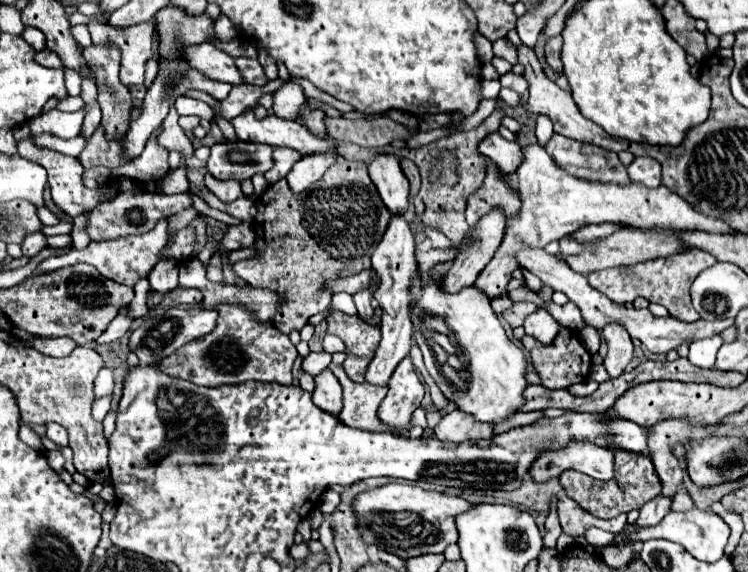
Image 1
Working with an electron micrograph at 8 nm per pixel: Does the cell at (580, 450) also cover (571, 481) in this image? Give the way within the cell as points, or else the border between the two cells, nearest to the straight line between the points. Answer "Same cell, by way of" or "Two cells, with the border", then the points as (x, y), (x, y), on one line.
Two cells, with the border (558, 478), (565, 471), (573, 470), (587, 474), (592, 478), (596, 478), (596, 480), (611, 480), (614, 477), (615, 466), (613, 452), (610, 448)

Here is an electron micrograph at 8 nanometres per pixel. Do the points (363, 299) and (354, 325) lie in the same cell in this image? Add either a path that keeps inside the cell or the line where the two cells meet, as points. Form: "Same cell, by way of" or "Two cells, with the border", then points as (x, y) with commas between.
Two cells, with the border (357, 315), (360, 315), (360, 318), (365, 319), (365, 321), (368, 324), (378, 324)

